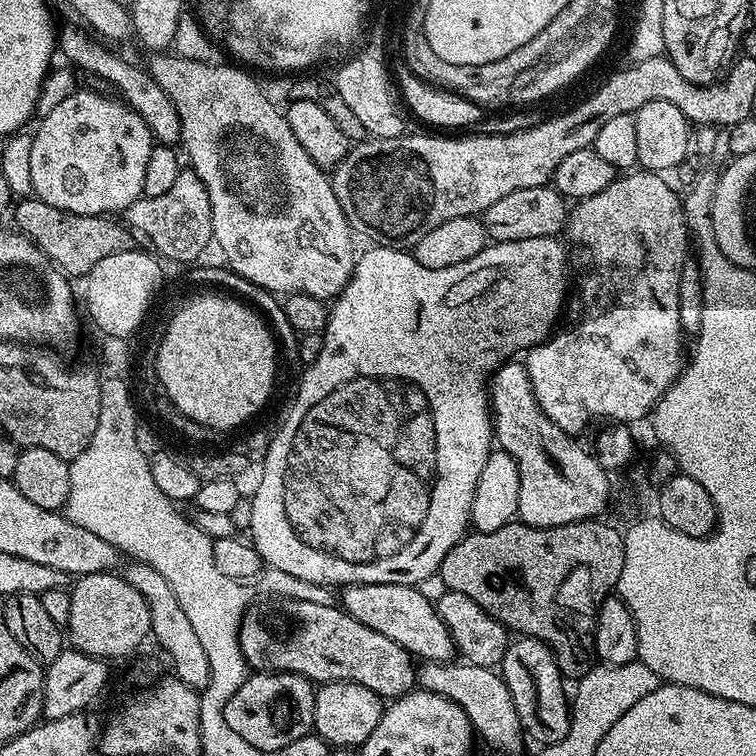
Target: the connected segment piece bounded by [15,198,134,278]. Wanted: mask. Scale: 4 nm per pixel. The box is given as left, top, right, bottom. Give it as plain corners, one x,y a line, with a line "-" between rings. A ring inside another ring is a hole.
39,198
31,199
24,200
17,206
15,227
23,236
28,237
36,245
36,249
46,259
51,260
65,276
69,278
75,278
75,276
80,276
79,278
87,277
88,272
94,270
94,266
98,266
98,262
102,262
102,258
106,258
115,252
133,251
133,233
119,219
109,218
104,214
97,214
95,216
70,214
66,210
58,210
58,206
50,206
45,200

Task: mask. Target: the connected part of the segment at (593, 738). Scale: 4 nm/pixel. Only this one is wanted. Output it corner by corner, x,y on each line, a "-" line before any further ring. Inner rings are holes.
639,660
624,664
595,665
586,675
577,681
576,694
572,696
572,721
584,728
584,748
594,754
598,742
605,736
607,730
634,706
635,702
652,694
660,684
661,679

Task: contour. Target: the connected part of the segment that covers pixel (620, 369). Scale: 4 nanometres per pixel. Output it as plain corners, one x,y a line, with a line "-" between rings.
632,170
627,174
617,175
616,180
610,182
610,186
606,186
606,190
579,201
567,217
566,233
568,232
569,238
578,247
584,248
592,265
577,280
575,277
574,287
566,300
566,315
563,317
562,323
548,339
527,349
522,363
534,392
534,398
538,398
538,406
542,406
546,418
550,418
550,422
554,422
554,426
558,426
569,434
580,434
576,432
582,431
591,420
633,422
632,420
640,420
643,416
645,419
656,407
657,402
666,394
668,387
681,376
686,367
686,352
684,356
686,335
682,322
679,321
678,282
683,262
690,252
690,233
688,222
684,218
684,201
681,193
679,191
676,193
664,180
667,179
661,173
643,170

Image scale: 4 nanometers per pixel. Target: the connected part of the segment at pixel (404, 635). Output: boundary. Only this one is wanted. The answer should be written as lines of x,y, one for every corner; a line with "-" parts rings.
350,584
343,589
342,607
351,616
370,626
370,630
378,630
378,634
394,638
394,642
412,653
413,657
424,662
433,660
447,664
457,655
456,643
436,612
435,603
427,600
420,590
410,584

